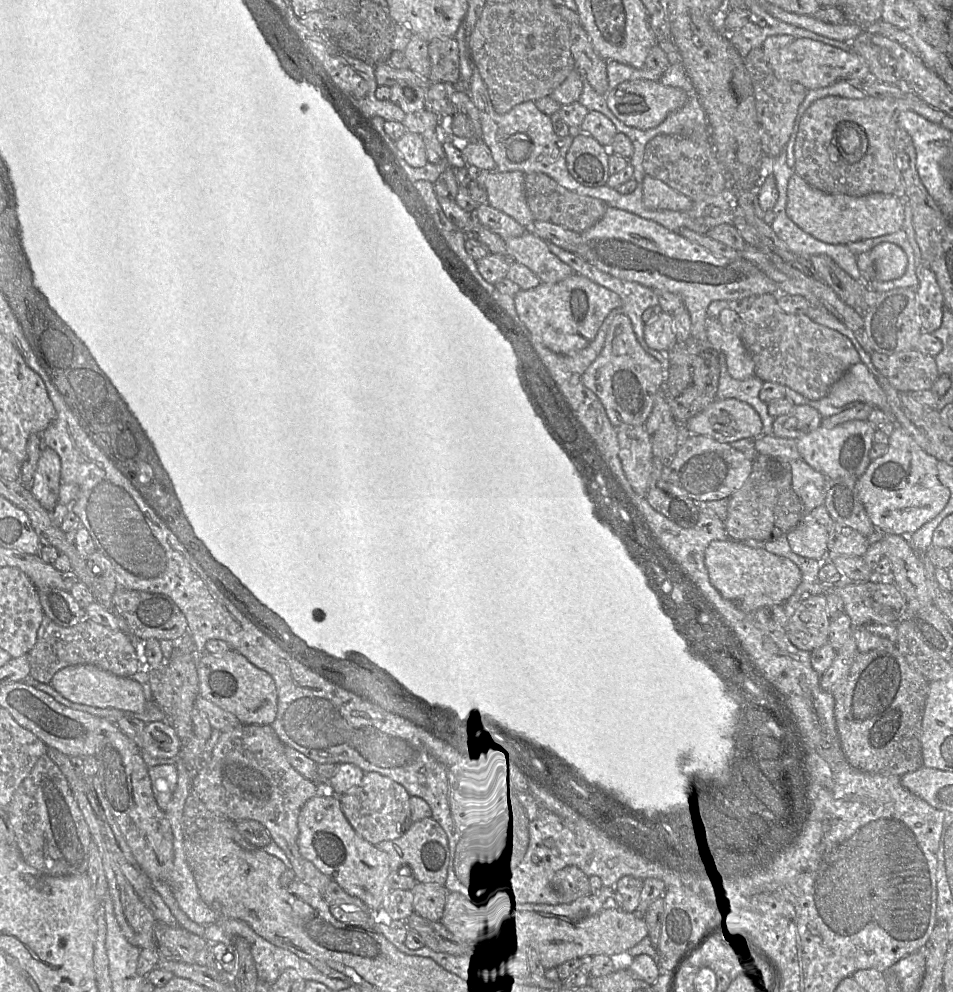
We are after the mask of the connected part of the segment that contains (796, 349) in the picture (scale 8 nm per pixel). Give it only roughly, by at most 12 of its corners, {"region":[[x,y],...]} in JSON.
{"region":[[772,294],[728,301],[763,382],[809,400],[853,365],[852,342]]}

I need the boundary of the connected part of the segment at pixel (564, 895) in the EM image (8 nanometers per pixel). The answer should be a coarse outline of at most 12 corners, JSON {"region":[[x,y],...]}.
{"region":[[576,867],[558,871],[559,904],[589,895],[588,877]]}

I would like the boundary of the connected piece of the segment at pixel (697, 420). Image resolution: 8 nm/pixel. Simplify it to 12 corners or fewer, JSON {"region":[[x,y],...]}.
{"region":[[713,401],[677,429],[721,443],[762,436],[758,413]]}

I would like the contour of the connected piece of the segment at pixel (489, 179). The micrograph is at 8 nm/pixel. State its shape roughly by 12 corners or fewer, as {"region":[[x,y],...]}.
{"region":[[478,171],[488,204],[527,230],[535,218],[525,173]]}

